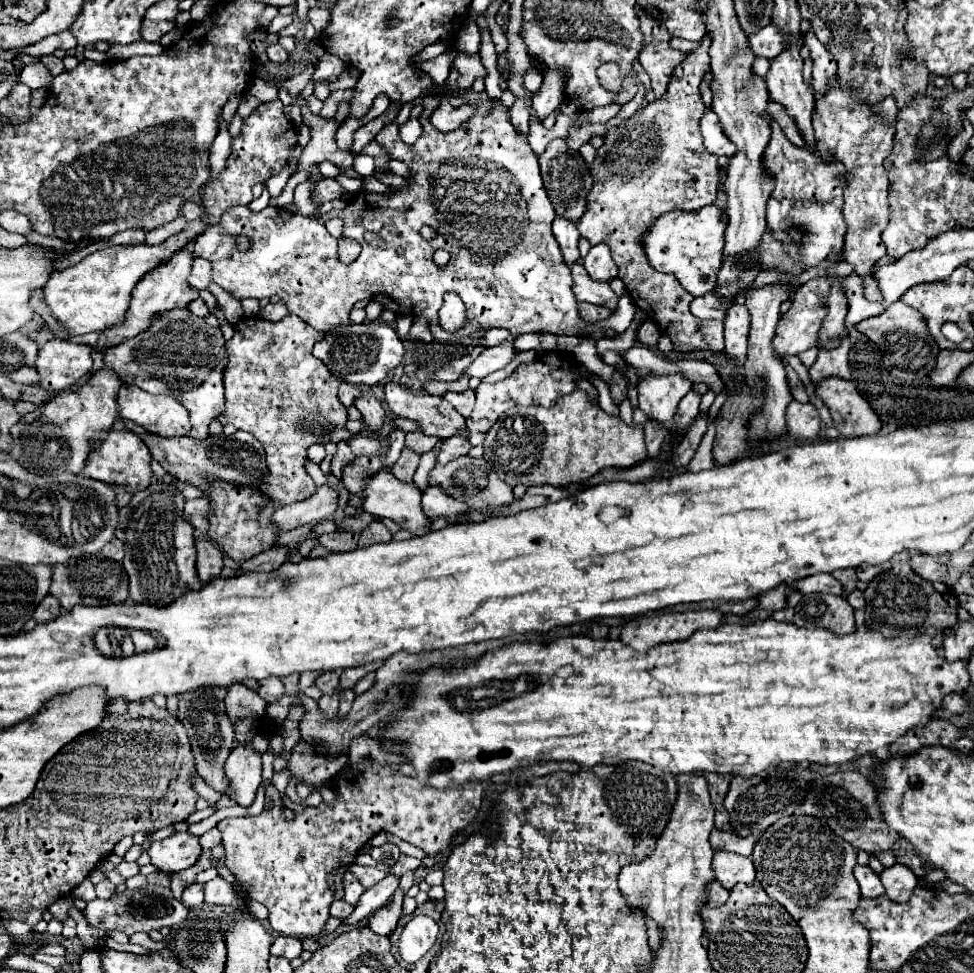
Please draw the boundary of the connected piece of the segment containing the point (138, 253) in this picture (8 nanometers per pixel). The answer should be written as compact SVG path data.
M194 220L188 222L186 230L182 230L176 236L170 236L166 242L156 246L130 244L130 246L114 246L98 250L70 268L52 272L44 286L44 302L48 304L52 316L58 320L62 330L66 330L70 336L104 332L110 326L122 324L132 298L132 288L138 284L138 280L146 272L156 268L160 262L166 262L174 250L178 250L180 246L202 234L204 228L206 224L202 220Z

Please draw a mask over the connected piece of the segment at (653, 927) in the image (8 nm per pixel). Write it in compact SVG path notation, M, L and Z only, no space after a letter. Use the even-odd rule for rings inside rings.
M646 918L646 926L648 926L647 936L650 948L656 951L660 946L660 933L655 922Z

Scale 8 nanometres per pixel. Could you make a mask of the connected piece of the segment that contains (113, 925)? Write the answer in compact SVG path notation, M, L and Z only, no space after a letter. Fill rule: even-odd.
M146 886L138 890L126 890L122 894L112 896L110 900L96 898L86 904L84 908L84 918L102 930L122 930L128 936L134 932L150 932L150 930L160 930L160 928L176 928L188 918L188 908L178 902L172 896L170 888L164 886Z

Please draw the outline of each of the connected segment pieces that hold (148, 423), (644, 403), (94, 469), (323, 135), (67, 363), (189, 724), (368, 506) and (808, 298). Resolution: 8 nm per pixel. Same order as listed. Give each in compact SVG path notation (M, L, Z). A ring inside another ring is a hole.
M124 384L118 394L118 408L120 418L132 420L134 424L162 438L186 436L190 430L186 408L166 394L152 396L138 386Z
M646 376L638 382L638 408L652 420L672 428L672 416L678 402L692 390L692 382L684 376Z
M108 430L106 438L92 448L92 452L86 460L86 466L82 470L82 476L102 480L108 484L130 486L126 490L134 494L134 492L140 492L140 490L150 486L150 482L152 482L150 462L152 462L150 450L134 432L130 432L130 430Z
M340 104L340 108L338 108L338 112L336 112L336 116L332 118L332 120L328 120L328 118L322 118L322 116L316 116L316 114L312 114L308 108L302 108L302 124L304 126L308 126L310 128L310 132L312 132L312 138L310 138L310 142L308 142L308 146L302 150L302 156L298 160L298 171L293 174L284 190L278 196L278 198L271 198L269 205L276 206L276 208L284 208L288 204L293 202L293 191L294 188L300 184L305 182L308 179L308 170L314 164L318 164L318 162L324 162L324 160L330 160L330 162L334 162L336 166L340 166L342 168L342 172L346 174L346 176L350 176L350 178L362 178L352 166L354 166L354 160L352 160L352 156L348 154L348 152L342 152L342 150L338 150L338 146L336 146L336 130L340 126L340 122L344 120L344 118L348 118L350 116L350 106L348 104Z
M60 338L46 342L36 358L36 370L40 376L38 386L48 392L60 392L64 388L70 388L76 380L90 372L90 350L90 346L74 344Z
M210 688L202 692L190 692L186 696L178 696L180 706L178 706L178 718L186 726L190 744L192 744L192 754L196 760L196 772L204 778L204 782L226 796L230 782L224 772L226 756L230 750L226 750L226 740L234 740L234 724L230 724L226 710L224 710L224 696L226 688Z
M380 470L378 474L364 478L364 490L362 492L364 492L364 504L362 504L364 512L370 512L378 518L392 518L394 522L402 524L402 528L410 530L414 536L426 534L428 516L422 512L422 504L420 504L422 492L414 484L402 484L388 470Z
M824 274L820 278L814 278L814 280L808 280L806 284L802 284L796 292L794 292L794 298L792 298L792 308L780 318L778 322L778 328L776 328L776 336L772 340L772 348L776 350L776 354L780 358L784 356L794 356L794 354L800 354L808 348L816 348L818 346L818 332L822 328L822 322L828 314L828 308L826 304L822 302L822 298L828 296L830 292L830 286L834 284L834 278Z

